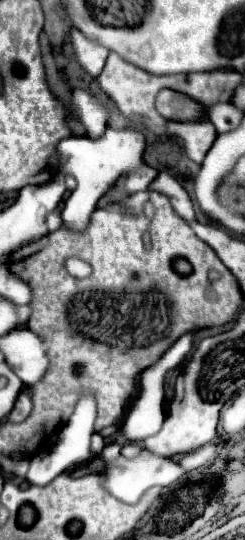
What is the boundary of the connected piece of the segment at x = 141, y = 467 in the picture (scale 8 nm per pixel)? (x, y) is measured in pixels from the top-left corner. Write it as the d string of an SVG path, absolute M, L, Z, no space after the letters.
M143 450L143 452L139 454L139 458L133 458L133 460L129 460L129 458L125 458L125 456L119 456L115 462L109 462L103 472L107 474L107 480L105 480L107 490L109 490L115 498L119 498L119 500L123 500L123 502L127 502L127 504L139 502L139 498L141 498L149 488L153 488L153 486L169 486L169 484L173 484L175 480L179 480L179 478L185 474L185 470L183 470L175 460L171 460L171 458L167 458L167 456L153 454L153 452L149 452L149 450Z

